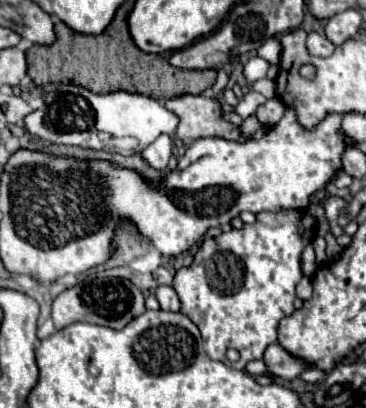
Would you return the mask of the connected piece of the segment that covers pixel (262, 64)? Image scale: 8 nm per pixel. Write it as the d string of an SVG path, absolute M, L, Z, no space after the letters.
M251 57L249 63L247 63L245 69L243 69L243 75L245 75L245 79L247 79L249 83L253 83L253 81L257 81L257 79L263 79L265 73L267 73L267 69L269 69L269 63L267 63L265 59L261 59L261 57Z

